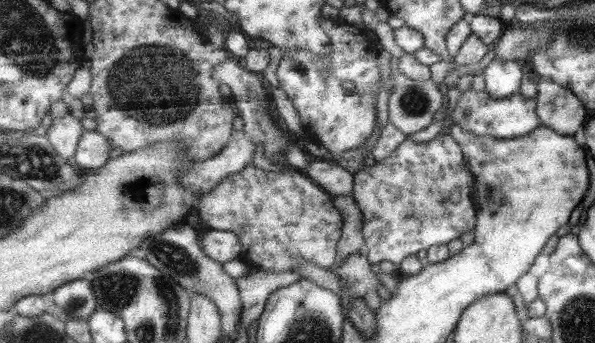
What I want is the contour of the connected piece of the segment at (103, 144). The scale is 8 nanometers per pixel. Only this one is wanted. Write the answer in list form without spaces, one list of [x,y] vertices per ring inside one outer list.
[[[85,130],[79,146],[75,163],[84,172],[107,166],[114,147],[103,133],[90,130]]]

